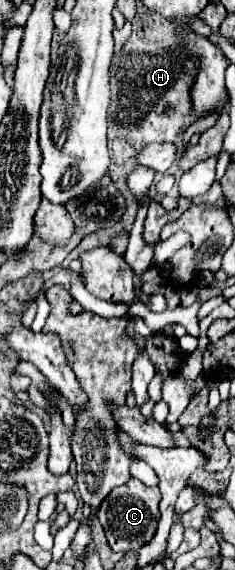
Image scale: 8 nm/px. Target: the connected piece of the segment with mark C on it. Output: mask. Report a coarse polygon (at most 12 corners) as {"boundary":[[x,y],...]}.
{"boundary":[[132,479],[96,515],[116,553],[152,535],[160,489]]}

